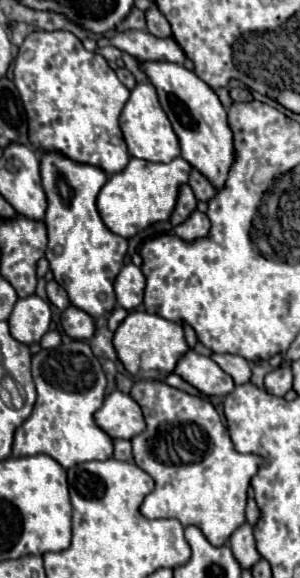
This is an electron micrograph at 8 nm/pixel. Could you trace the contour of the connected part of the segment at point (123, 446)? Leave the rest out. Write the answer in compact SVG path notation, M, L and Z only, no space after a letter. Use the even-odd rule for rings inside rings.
M113 440L113 458L117 458L117 460L133 460L129 440Z

